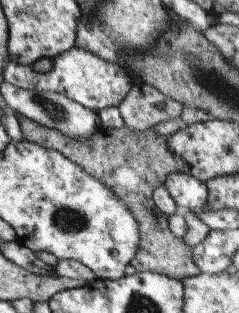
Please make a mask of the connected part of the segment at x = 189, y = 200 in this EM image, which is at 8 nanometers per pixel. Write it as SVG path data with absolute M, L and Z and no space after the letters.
M169 173L164 186L176 206L185 210L201 211L208 201L206 183L197 180L189 173Z

